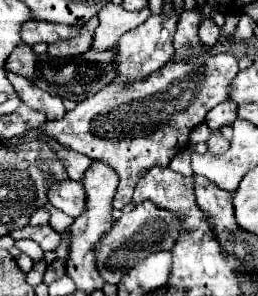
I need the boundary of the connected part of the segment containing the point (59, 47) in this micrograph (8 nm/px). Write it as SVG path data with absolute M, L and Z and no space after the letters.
M97 18L85 22L81 28L79 28L79 34L65 40L65 42L55 42L55 44L49 44L49 54L51 56L57 56L57 58L63 58L63 56L75 56L75 54L83 54L89 50L91 42L93 42L93 30L97 26Z

